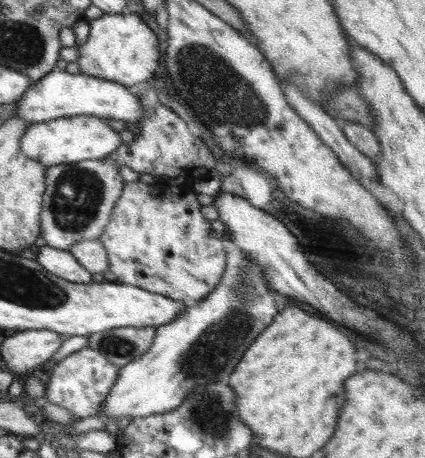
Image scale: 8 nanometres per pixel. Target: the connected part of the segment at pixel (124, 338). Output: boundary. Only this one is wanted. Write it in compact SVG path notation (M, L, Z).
M127 326L90 333L88 346L101 351L113 365L124 366L141 357L151 347L155 326Z

